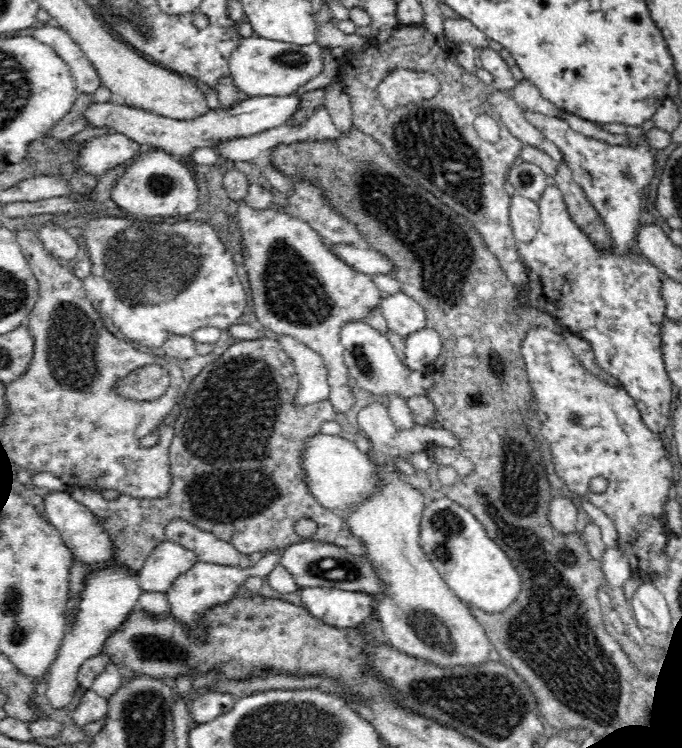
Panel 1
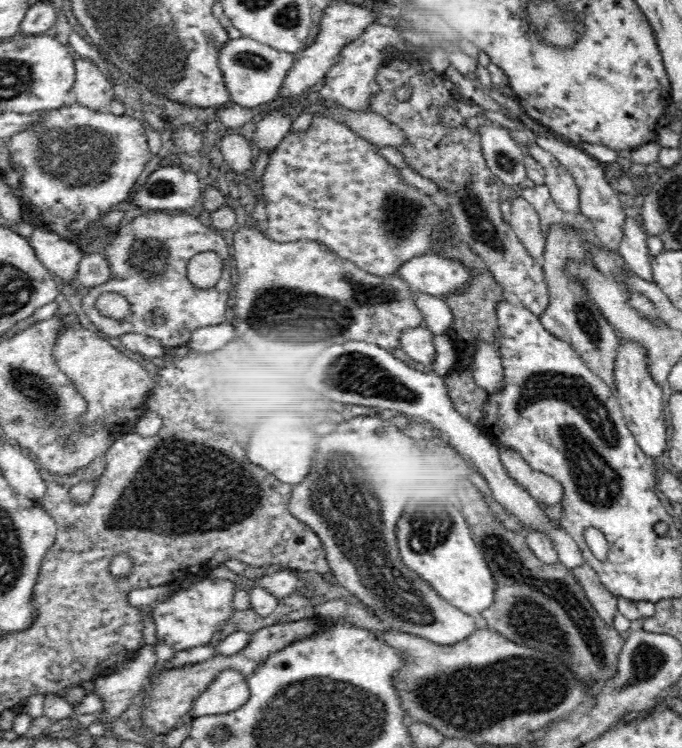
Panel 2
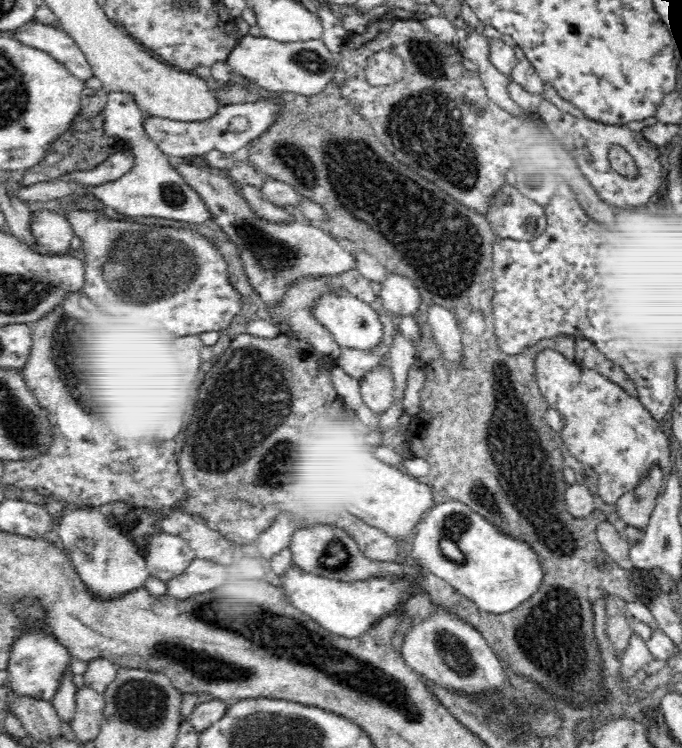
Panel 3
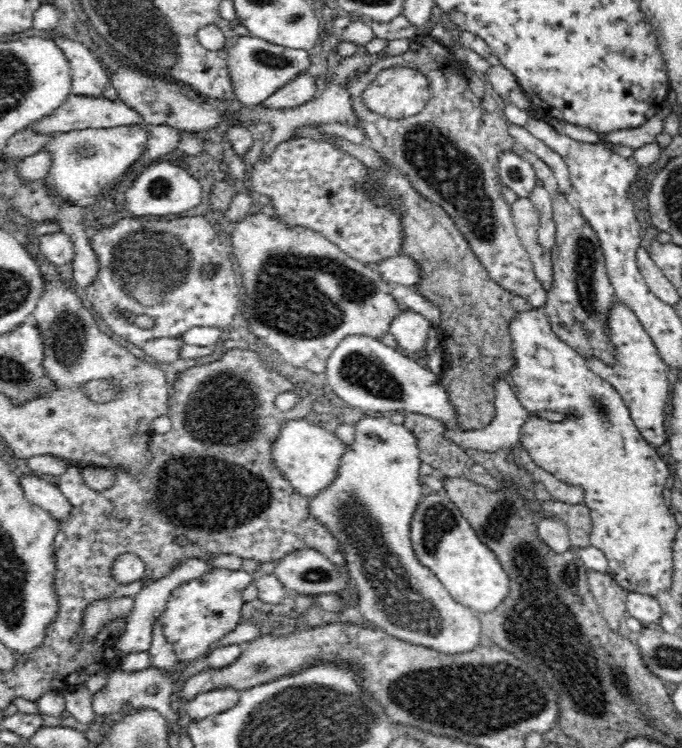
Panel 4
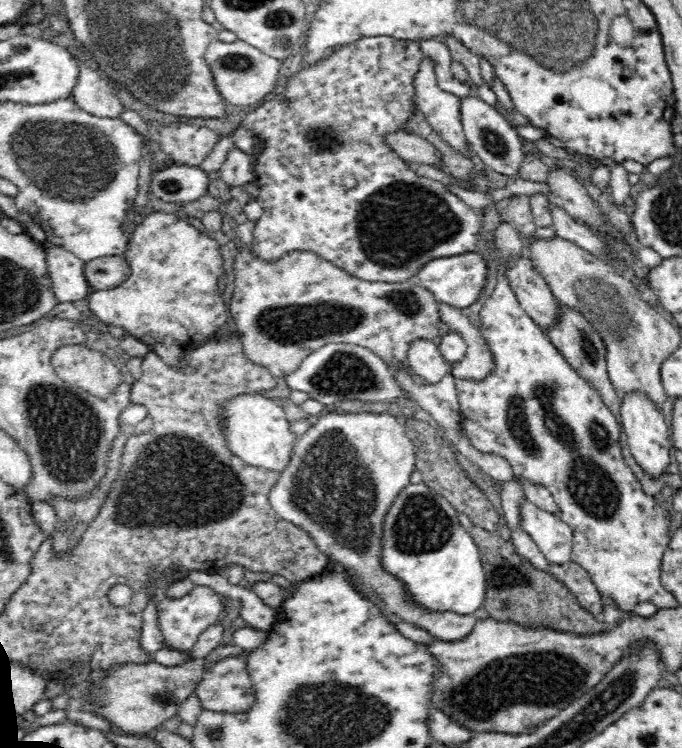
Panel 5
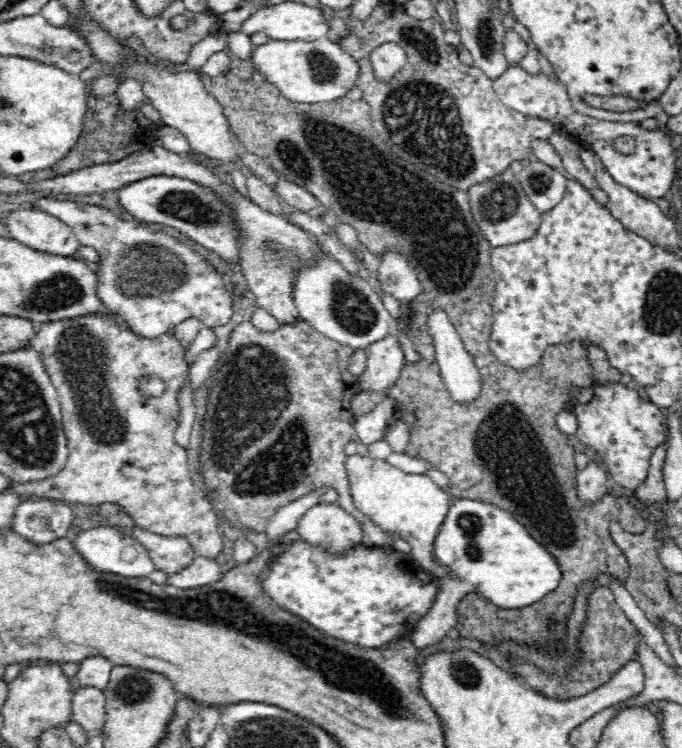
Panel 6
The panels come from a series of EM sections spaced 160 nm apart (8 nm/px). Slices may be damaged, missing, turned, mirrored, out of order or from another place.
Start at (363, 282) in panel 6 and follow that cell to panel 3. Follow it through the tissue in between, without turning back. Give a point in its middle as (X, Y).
(355, 326)

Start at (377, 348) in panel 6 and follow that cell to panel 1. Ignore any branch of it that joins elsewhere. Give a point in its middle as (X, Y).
(419, 613)

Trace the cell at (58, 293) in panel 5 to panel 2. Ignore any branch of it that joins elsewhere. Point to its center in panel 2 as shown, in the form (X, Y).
(61, 257)

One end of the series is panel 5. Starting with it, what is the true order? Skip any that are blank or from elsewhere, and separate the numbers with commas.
5, 2, 4, 1, 3, 6

